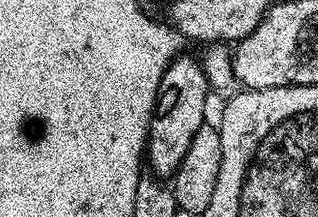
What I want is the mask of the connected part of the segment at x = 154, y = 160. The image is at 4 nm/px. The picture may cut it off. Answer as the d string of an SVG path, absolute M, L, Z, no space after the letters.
M189 53L177 55L171 65L162 73L160 91L156 94L156 104L152 110L152 120L148 126L146 144L146 163L152 167L151 174L157 177L175 175L178 165L182 165L182 157L186 157L190 149L190 141L194 141L194 133L206 121L204 115L208 111L208 95L210 88L204 72L204 64Z

